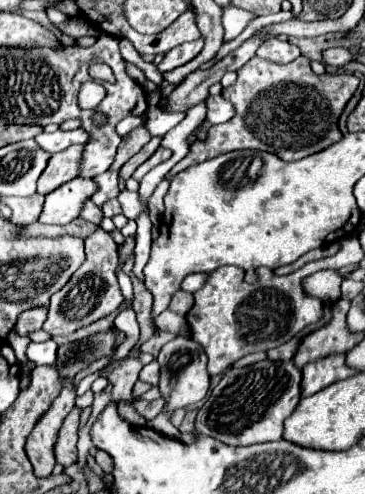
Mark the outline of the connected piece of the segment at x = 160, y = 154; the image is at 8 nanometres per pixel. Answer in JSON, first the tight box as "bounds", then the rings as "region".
{"bounds":[134,148,172,180],"region":[[[158,148],[136,172],[134,172],[134,178],[136,180],[142,180],[144,178],[144,174],[148,174],[154,166],[158,166],[160,162],[164,162],[164,160],[168,160],[172,156],[172,150],[166,150],[166,148]]]}

